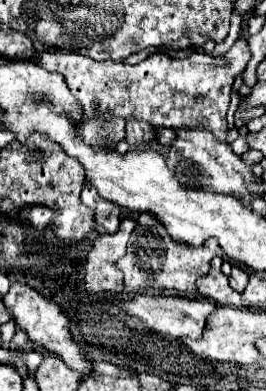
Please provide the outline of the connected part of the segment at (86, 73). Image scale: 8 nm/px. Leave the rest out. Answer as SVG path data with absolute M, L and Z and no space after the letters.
M244 35L238 37L238 41L232 45L228 53L222 57L212 57L206 53L192 53L188 57L176 57L168 53L152 53L148 59L144 59L138 65L126 65L120 61L94 61L86 55L80 53L66 53L66 51L56 51L56 53L42 53L40 59L34 59L40 63L44 69L62 73L66 77L68 89L72 95L80 101L84 109L84 119L90 119L96 111L112 111L118 117L136 117L138 121L148 123L150 127L170 127L170 129L180 129L180 127L196 127L202 125L218 141L226 141L228 127L226 127L226 111L230 105L230 89L234 79L246 69L246 63L250 61L250 47L248 39Z

